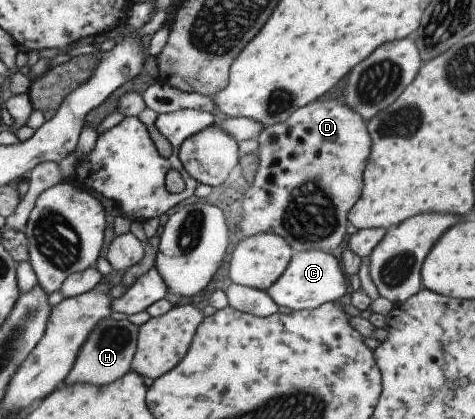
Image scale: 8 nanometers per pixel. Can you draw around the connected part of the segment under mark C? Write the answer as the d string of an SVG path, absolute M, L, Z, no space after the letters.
M320 249L293 252L282 275L266 290L270 299L277 307L286 309L314 309L326 302L336 302L349 290L348 277L338 265L338 261L330 254Z

